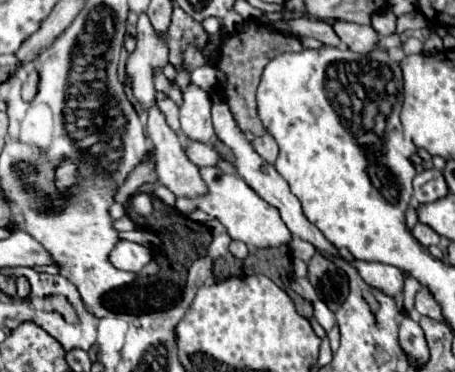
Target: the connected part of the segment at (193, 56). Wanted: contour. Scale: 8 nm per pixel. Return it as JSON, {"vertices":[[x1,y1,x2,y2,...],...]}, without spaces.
{"vertices":[[187,47,185,49,185,57,183,57,183,69,185,71,193,71,197,67,203,67,207,63,207,59,203,57,203,53,197,47]]}

